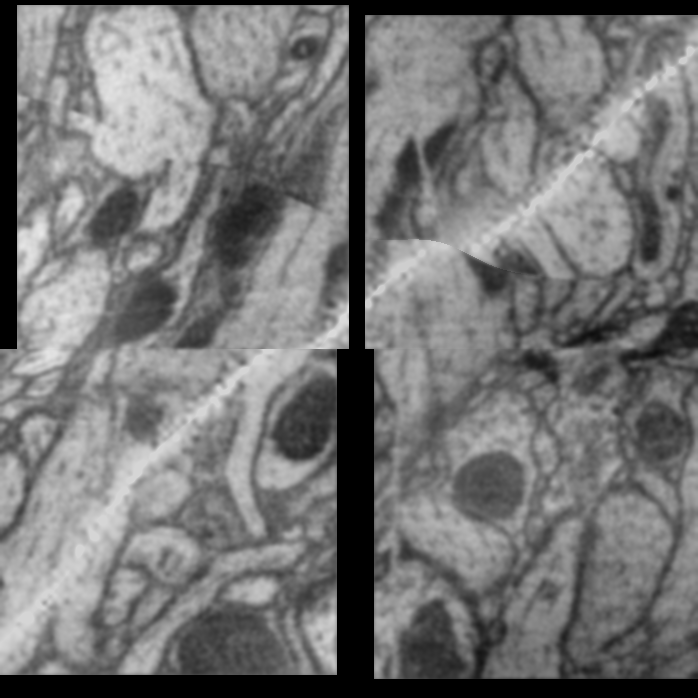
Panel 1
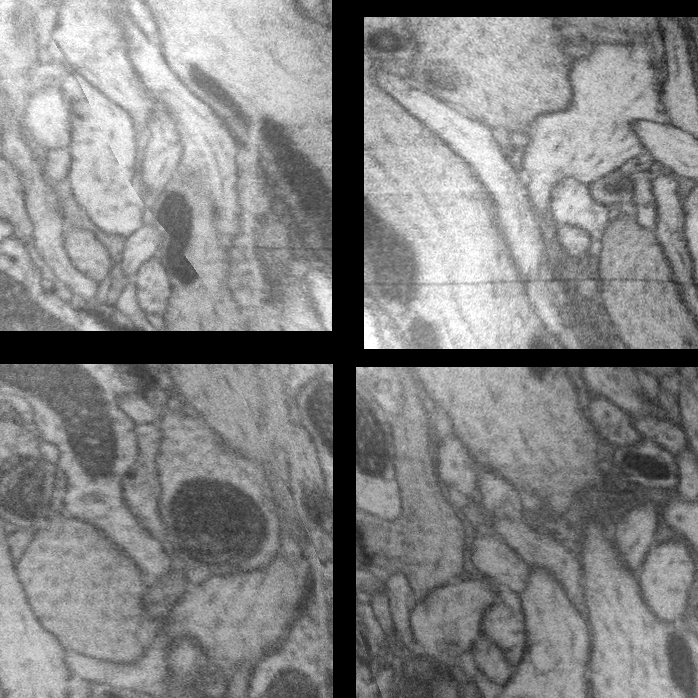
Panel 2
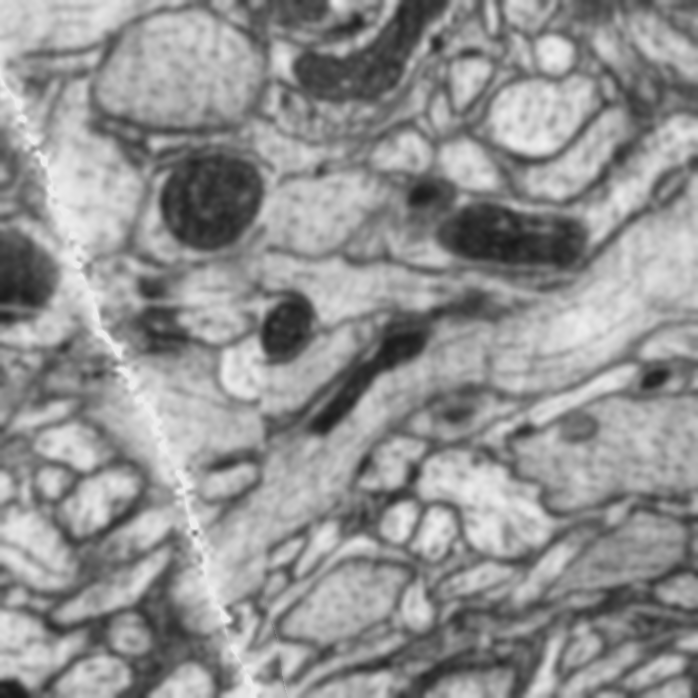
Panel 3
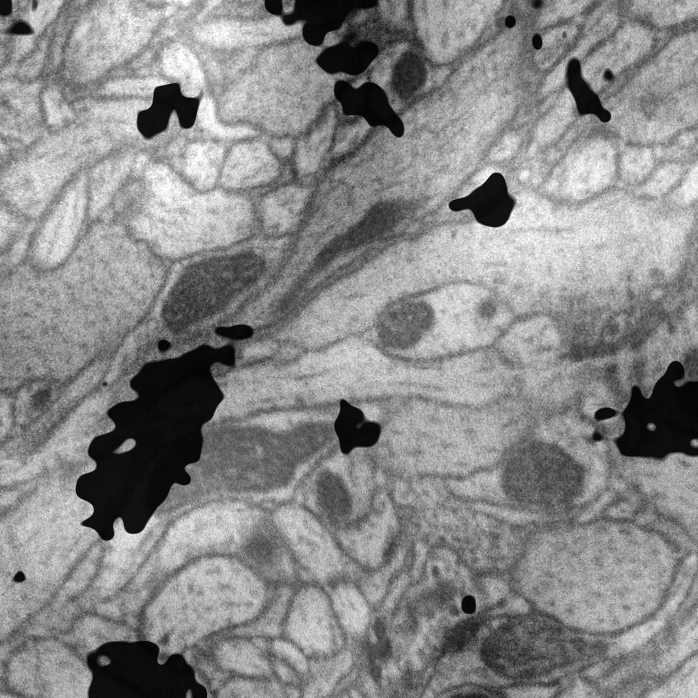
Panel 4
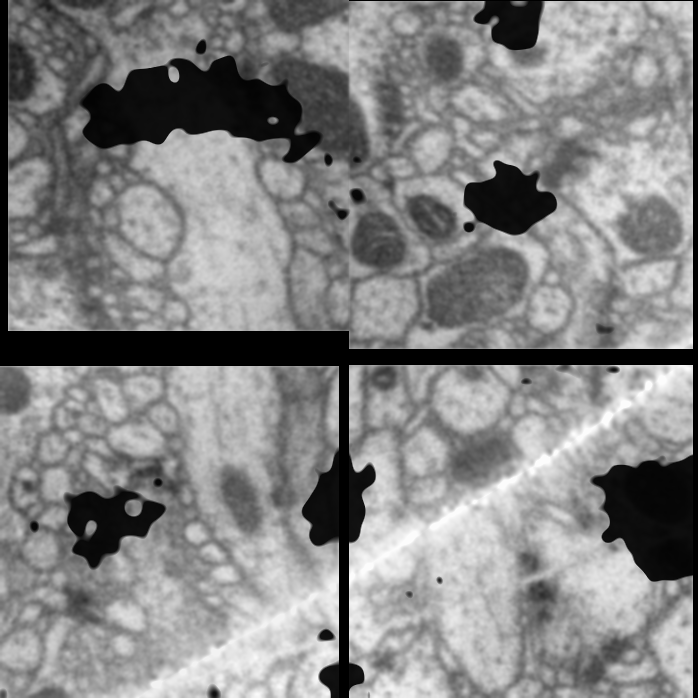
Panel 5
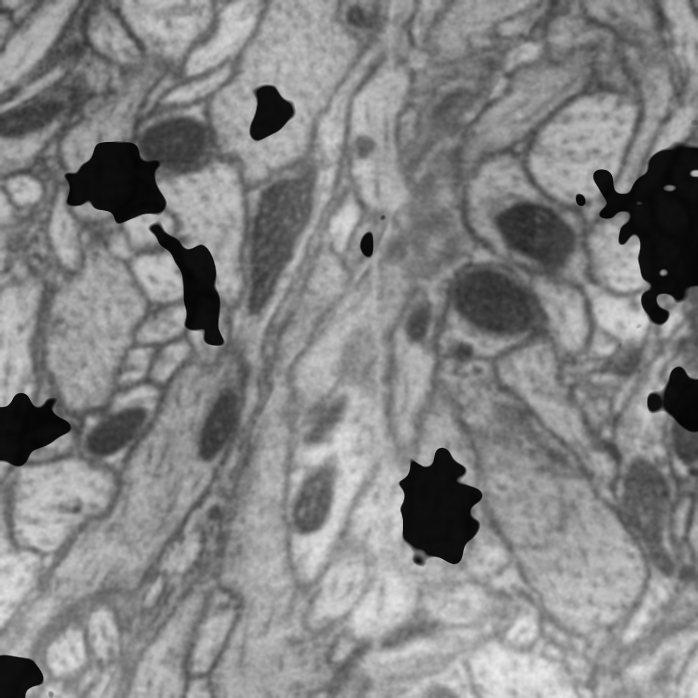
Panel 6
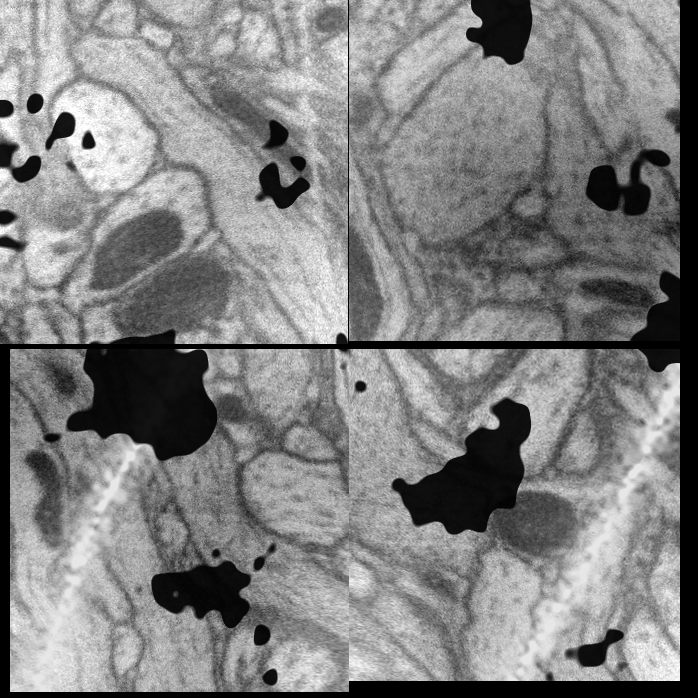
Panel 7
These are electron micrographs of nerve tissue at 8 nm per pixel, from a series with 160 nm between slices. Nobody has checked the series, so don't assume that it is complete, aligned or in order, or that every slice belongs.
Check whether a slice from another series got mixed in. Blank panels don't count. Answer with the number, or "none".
5

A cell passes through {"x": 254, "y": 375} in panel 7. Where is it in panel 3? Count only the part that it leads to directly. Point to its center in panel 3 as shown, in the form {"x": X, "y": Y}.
{"x": 352, "y": 597}

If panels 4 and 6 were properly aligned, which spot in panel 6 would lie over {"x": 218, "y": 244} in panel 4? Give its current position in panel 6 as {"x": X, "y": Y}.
{"x": 237, "y": 231}

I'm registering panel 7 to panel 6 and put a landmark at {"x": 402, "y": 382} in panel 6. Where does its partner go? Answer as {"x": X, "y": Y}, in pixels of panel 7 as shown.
{"x": 604, "y": 46}

